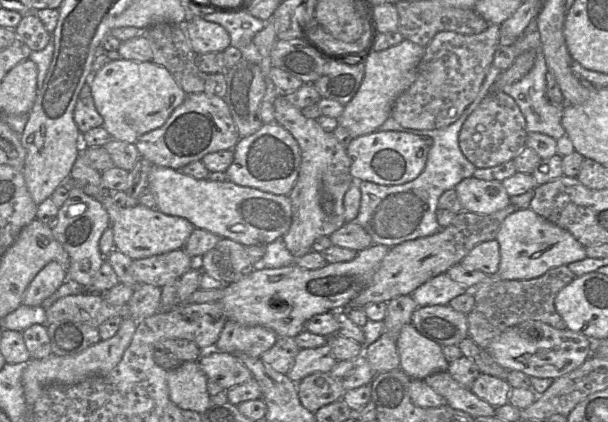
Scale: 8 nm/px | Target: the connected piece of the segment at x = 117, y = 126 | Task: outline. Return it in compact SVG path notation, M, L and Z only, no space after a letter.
M111 60L90 78L95 107L112 139L134 144L142 135L161 127L184 101L186 93L171 73L152 61Z

